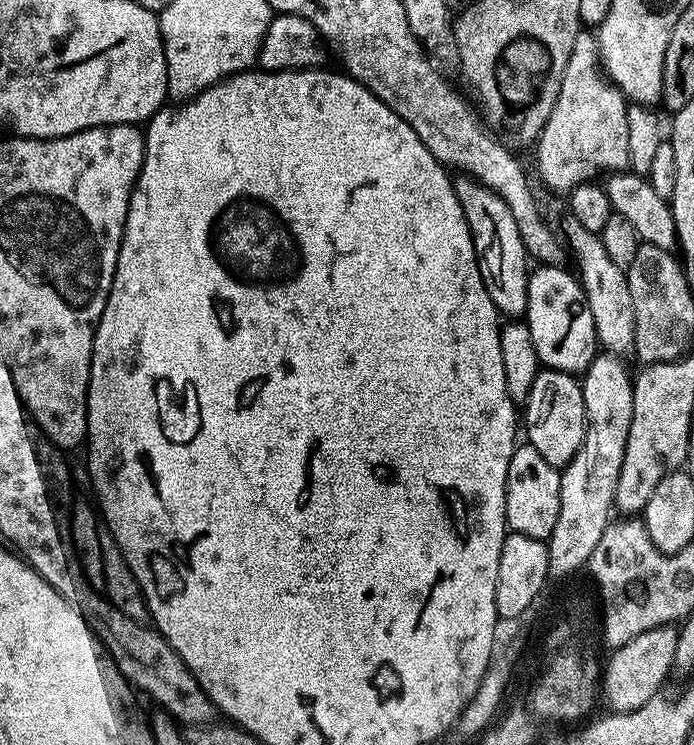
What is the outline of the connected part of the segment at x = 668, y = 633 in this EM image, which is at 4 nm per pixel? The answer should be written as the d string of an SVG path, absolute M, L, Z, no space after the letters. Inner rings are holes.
M672 626L661 628L651 628L626 642L621 648L615 649L611 653L608 665L603 665L602 675L599 677L599 695L602 697L605 709L629 712L632 709L642 707L646 702L650 702L658 694L656 684L656 668L652 663L656 656L660 660L666 661L673 655L673 641L676 638L677 629Z

